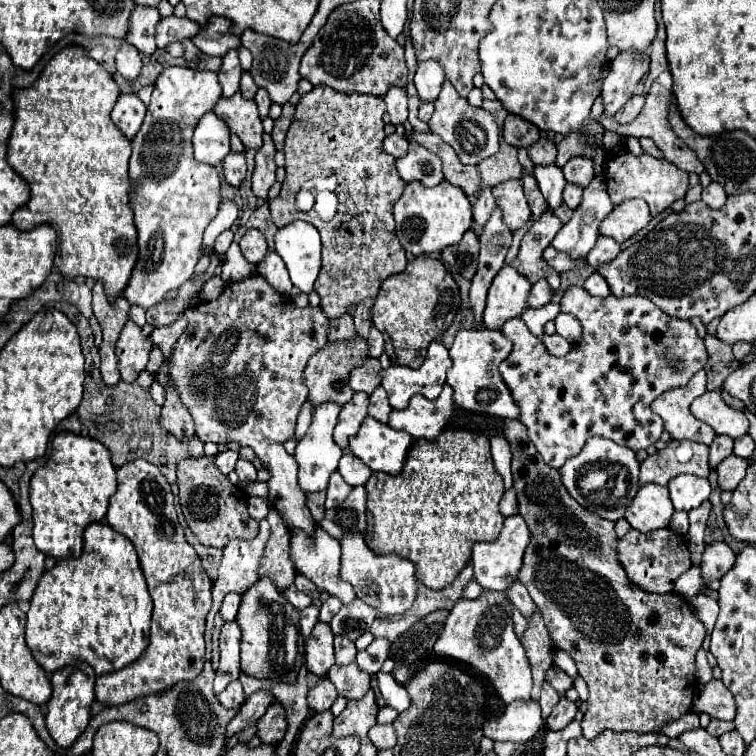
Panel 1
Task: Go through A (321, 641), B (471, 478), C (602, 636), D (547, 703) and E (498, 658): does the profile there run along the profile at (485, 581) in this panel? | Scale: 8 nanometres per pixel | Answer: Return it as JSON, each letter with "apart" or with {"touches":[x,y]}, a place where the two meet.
{"A":"apart","B":{"touches":[486,540]},"C":{"touches":[526,545]},"D":"apart","E":{"touches":[495,590]}}

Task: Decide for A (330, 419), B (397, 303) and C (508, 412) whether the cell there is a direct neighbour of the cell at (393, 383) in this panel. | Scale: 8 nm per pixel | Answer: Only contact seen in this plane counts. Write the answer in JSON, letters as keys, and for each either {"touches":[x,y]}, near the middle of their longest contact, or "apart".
{"A":"apart","B":{"touches":[422,361]},"C":{"touches":[450,367]}}

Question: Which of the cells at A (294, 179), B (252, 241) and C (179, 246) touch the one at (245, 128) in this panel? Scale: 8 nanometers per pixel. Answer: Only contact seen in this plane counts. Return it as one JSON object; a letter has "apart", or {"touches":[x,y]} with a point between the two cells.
{"A":"apart","B":"apart","C":{"touches":[216,104]}}

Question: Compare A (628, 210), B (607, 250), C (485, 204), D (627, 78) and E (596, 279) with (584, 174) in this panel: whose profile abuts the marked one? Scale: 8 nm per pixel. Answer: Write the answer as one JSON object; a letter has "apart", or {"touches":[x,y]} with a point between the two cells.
{"A":"apart","B":"apart","C":"apart","D":"apart","E":"apart"}

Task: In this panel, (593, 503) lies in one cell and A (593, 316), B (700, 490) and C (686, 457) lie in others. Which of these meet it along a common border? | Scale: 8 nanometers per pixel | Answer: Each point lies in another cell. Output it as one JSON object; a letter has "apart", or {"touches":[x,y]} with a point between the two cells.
{"A":{"touches":[600,436]},"B":"apart","C":{"touches":[638,475]}}

